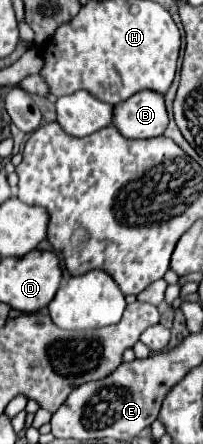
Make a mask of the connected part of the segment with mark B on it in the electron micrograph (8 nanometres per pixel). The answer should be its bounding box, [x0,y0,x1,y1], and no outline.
[112,89,168,139]

